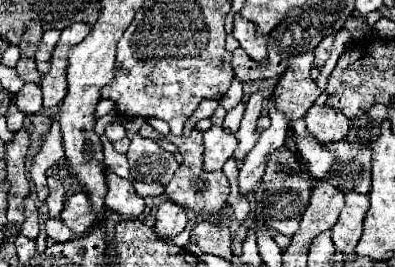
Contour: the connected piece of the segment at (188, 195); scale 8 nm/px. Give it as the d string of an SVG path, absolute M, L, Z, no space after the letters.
M194 130L190 136L172 136L170 140L174 144L178 144L178 150L180 150L184 162L176 170L172 182L166 186L166 196L172 202L176 202L176 204L180 204L184 208L192 208L194 212L206 212L206 214L218 212L226 204L230 184L228 184L228 180L226 180L222 170L218 170L218 172L204 172L202 170L202 152L204 152L202 134L198 130Z

